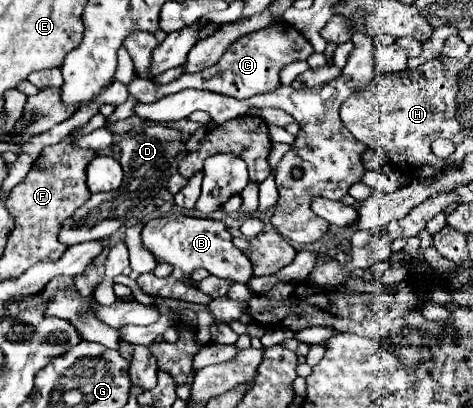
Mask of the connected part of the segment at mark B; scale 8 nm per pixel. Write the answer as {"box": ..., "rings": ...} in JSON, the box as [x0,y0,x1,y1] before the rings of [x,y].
{"box":[136,213,252,321],"rings":[[[178,213],[150,219],[142,229],[142,245],[154,255],[158,265],[166,263],[172,267],[172,273],[168,277],[156,277],[154,271],[138,277],[136,283],[146,295],[202,303],[209,306],[218,321],[238,319],[245,312],[243,303],[232,300],[228,296],[211,299],[207,295],[202,295],[198,287],[188,283],[196,269],[206,269],[216,277],[234,279],[236,283],[248,283],[248,279],[252,277],[252,263],[240,249],[234,247],[232,235],[224,221],[188,217],[188,215],[178,215]]]}

